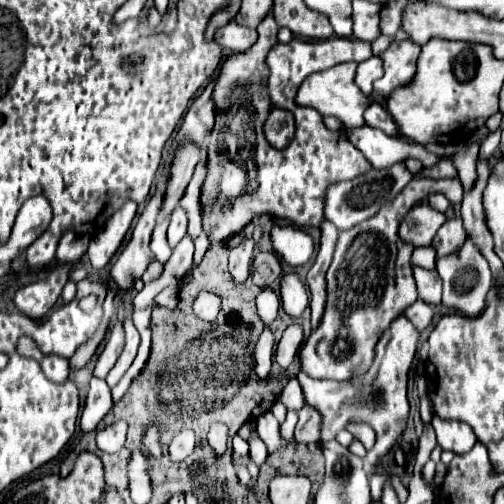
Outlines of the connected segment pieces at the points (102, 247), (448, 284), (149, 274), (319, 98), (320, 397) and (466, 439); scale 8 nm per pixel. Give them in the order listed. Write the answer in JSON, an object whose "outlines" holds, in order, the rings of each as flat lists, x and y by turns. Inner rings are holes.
{"outlines":[[[126,202,110,220,108,220,108,228,104,226,94,238,91,238,87,256,90,266,94,270,104,270,108,266,108,262,112,260,112,256,116,254,116,250,120,248,130,222,136,214,136,204,134,202]],[[466,240,466,244,462,246,460,252,438,258,436,268,444,282,444,294,442,294,444,306,448,306,460,314,466,314,466,316,478,316,486,308,486,298,492,288,492,276,490,276,488,262,484,260,484,256,478,252,478,248,470,240]],[[154,260,150,263,150,266,147,268,146,272,141,277,141,280,144,284,147,284,157,278,161,275,163,271,163,264,158,262,157,260]],[[346,62,346,64,338,64,330,70,310,74,310,78,306,78,306,82,302,82,302,86,296,94,298,106,314,106,314,110,318,110,322,116,334,116,346,128,364,126,362,114,368,108,368,102,366,102,366,96,360,92,360,88,354,84,356,66,358,66,356,62]],[[402,314,390,324,390,328,382,334,380,342,376,344,376,358,366,376,352,378,348,382,336,382,336,380,314,380,308,374,300,372,298,380,304,390,306,402,316,410,320,410,324,416,320,442,334,440,336,432,340,432,340,428,344,428,348,420,366,422,376,432,376,444,367,451,366,460,372,468,378,468,382,458,396,444,398,436,402,436,402,432,406,430,406,420,408,420,406,386,408,386,408,372,414,362,416,346,418,346,418,330]],[[434,416,432,426,436,430,436,438,438,438,438,444,442,446,442,450,452,450,456,454,464,454,476,442,476,436,470,430,470,426,466,426,460,420,442,420,442,418]]]}

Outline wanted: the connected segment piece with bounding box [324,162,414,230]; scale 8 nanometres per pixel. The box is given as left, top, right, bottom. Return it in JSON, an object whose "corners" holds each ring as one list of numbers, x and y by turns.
{"corners":[[400,162,400,164,394,164,392,168,370,170,368,174,358,176,354,180,338,182,334,186,328,186,326,188,326,206,324,206,326,220,332,222,338,230,350,230,356,224,364,222,366,218,372,218,374,214,378,214,378,210,384,204,392,202,412,178,414,178,414,174,410,174,406,170,406,166]]}

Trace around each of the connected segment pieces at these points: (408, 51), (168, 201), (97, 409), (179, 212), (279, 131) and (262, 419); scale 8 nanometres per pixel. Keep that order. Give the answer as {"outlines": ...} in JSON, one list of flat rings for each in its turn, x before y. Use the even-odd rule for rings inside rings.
{"outlines":[[[410,40,392,42,380,54,380,60,384,64,384,76,374,82,374,90,388,96,394,88,406,86,416,72,418,54,420,54,420,46]],[[186,144,184,148,180,148,178,154,174,156,174,162,170,166,170,182,168,182,168,190,166,190,166,198,162,206,164,216,170,216,172,210,178,206,184,194,184,188,188,186,200,158,202,158,202,150,198,150,192,144]],[[94,378,90,380,90,390,82,408,82,416,80,416,80,426,84,432,88,430,96,430,100,420,104,418,104,414,112,408,112,394,110,394,110,386,106,384,106,380]],[[176,208,174,214,170,216,170,228,168,228,168,244,174,248,186,234,188,230,188,216,184,212,184,208]],[[272,108,264,122,264,136,274,148,284,148,294,138,294,118,286,110]],[[266,412,257,418,257,431,261,439,267,445,269,455,282,443,280,428,281,424,271,412]]]}

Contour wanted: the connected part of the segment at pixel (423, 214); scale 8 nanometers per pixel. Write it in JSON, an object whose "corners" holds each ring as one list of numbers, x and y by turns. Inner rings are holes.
{"corners":[[426,202,418,204,406,214,406,220,400,226,400,236,412,246,426,246,432,242,442,222,446,222,446,216,442,212,436,212]]}

